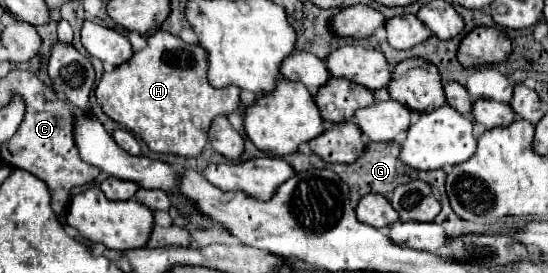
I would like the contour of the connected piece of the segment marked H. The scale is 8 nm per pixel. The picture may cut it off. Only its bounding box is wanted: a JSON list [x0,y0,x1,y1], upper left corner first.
[96,31,240,157]

